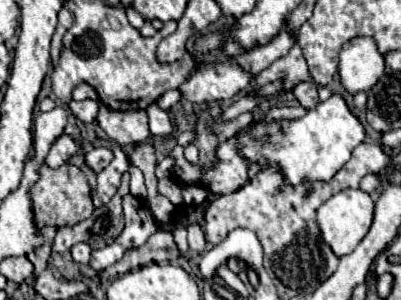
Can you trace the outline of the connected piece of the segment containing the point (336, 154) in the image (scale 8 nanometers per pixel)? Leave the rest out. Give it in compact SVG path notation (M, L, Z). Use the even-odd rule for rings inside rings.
M332 94L298 120L284 120L268 126L264 122L254 122L240 134L238 142L242 142L240 152L250 162L278 164L282 166L286 184L300 184L302 180L330 180L350 160L352 150L362 144L364 138L366 130L362 122L350 112L340 94Z

